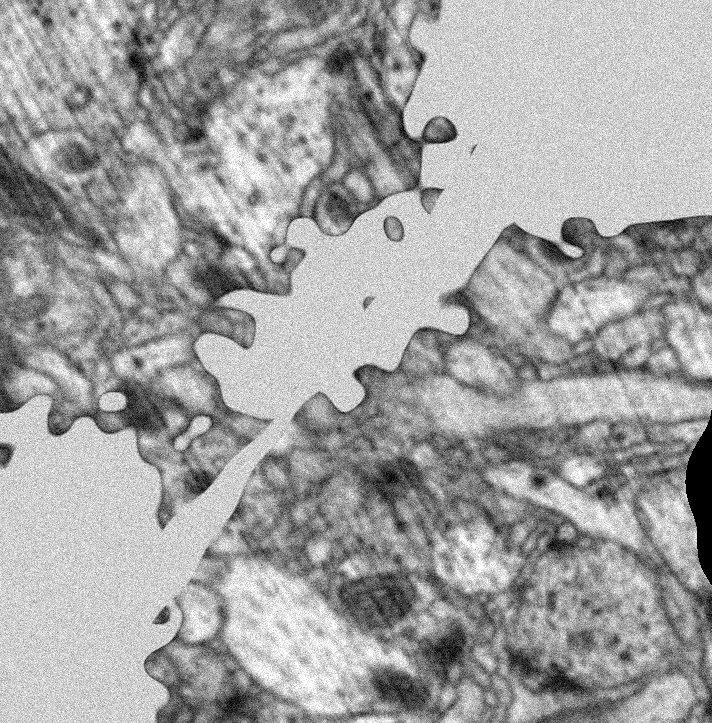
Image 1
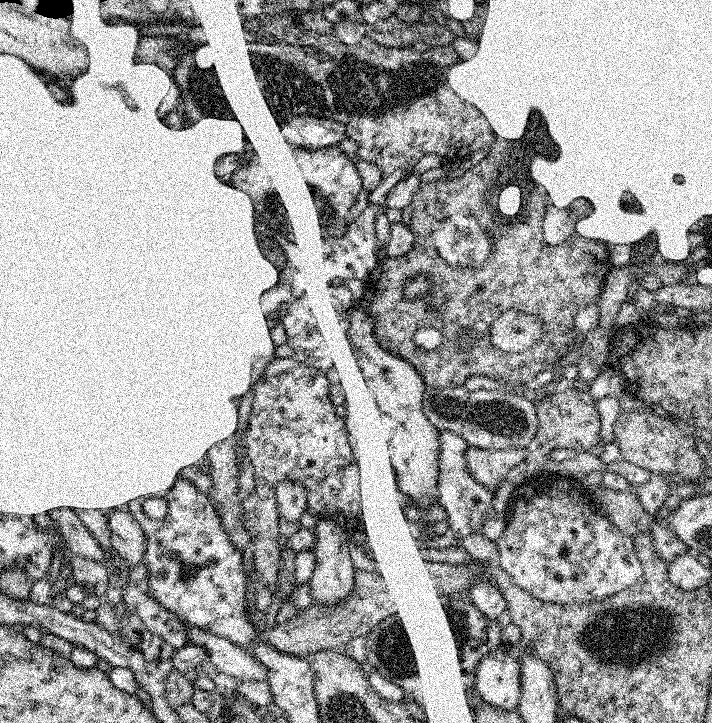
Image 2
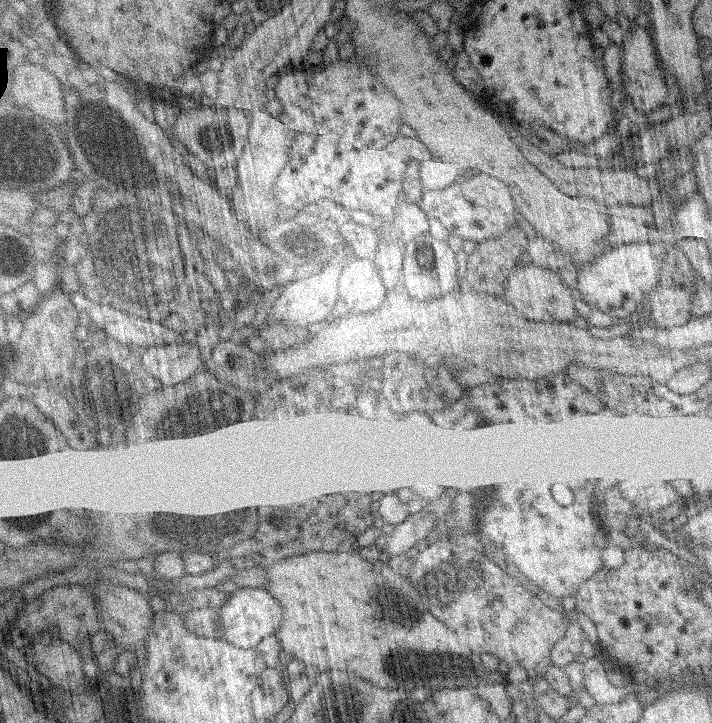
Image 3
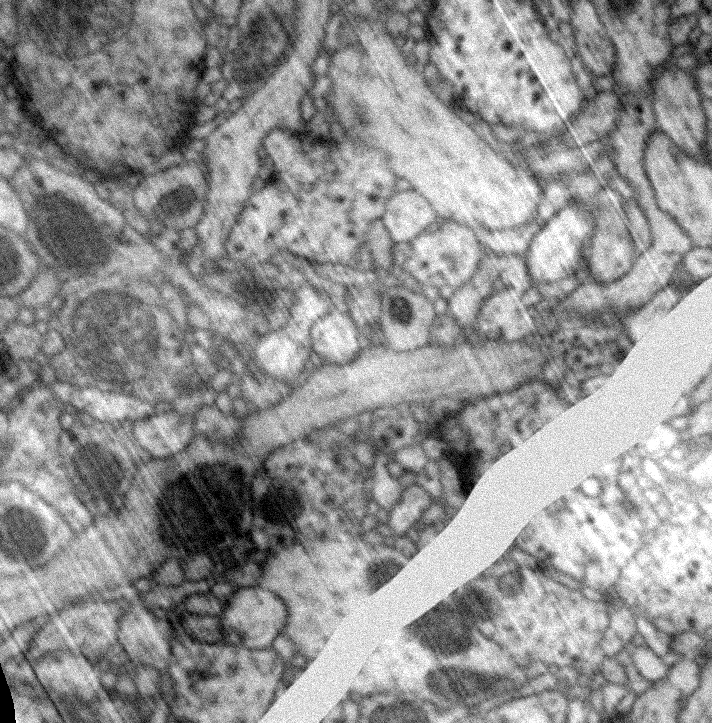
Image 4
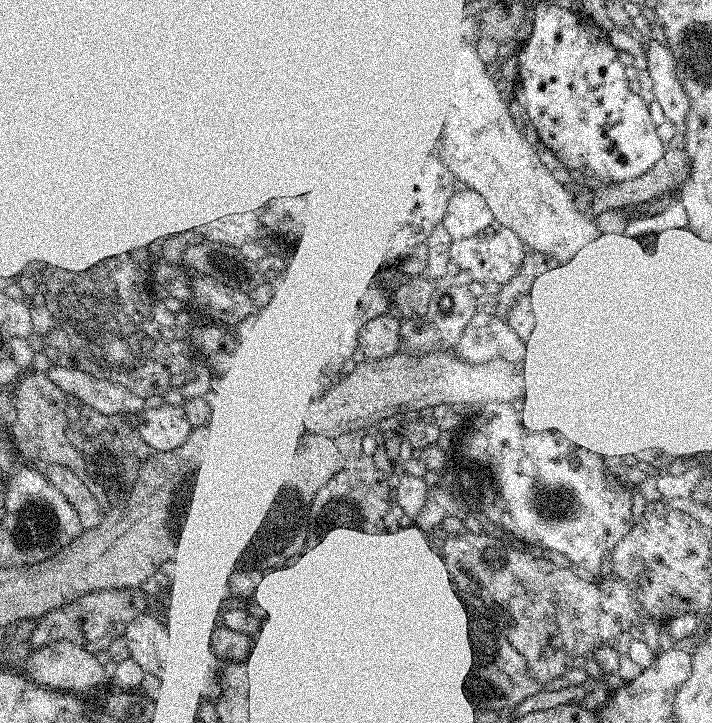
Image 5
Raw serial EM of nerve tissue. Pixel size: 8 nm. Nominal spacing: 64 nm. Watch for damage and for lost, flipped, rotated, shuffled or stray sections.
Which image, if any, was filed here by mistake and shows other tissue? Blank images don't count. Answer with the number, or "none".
2

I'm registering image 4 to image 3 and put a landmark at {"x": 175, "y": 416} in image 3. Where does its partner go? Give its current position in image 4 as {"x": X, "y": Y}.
{"x": 174, "y": 494}

